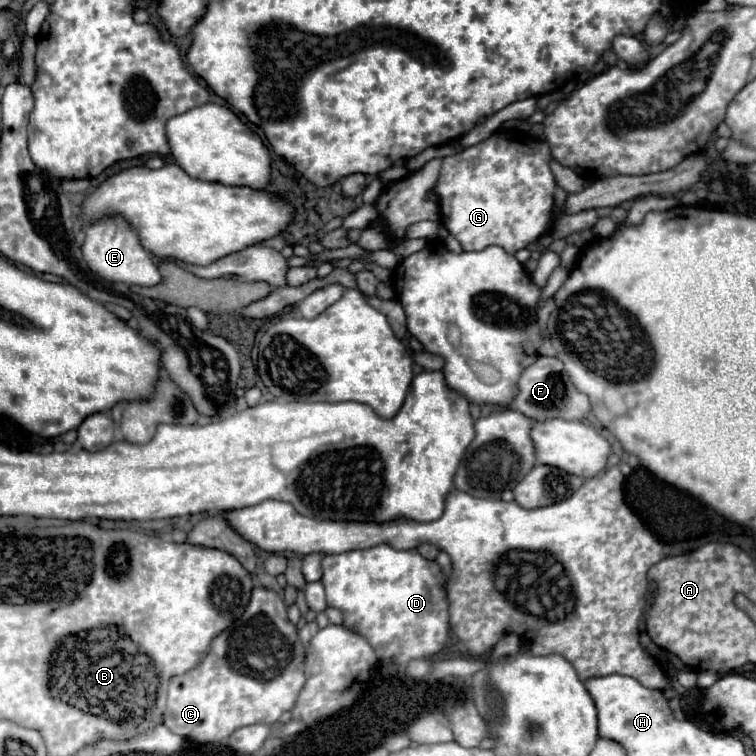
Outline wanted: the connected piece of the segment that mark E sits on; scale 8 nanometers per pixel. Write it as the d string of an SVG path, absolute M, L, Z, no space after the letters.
M106 215L86 227L86 239L82 245L82 255L90 269L106 279L120 281L126 285L154 285L162 281L162 275L152 259L152 255L142 247L136 231L122 215Z

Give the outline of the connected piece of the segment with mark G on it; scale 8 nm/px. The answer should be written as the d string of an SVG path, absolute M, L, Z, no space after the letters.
M500 133L480 141L456 155L444 157L440 179L436 183L436 193L440 197L442 223L454 235L464 251L482 251L484 247L498 245L508 253L516 253L530 243L538 241L552 227L550 209L554 205L554 175L548 167L550 149L546 141L526 139L512 141L508 137L500 137Z

